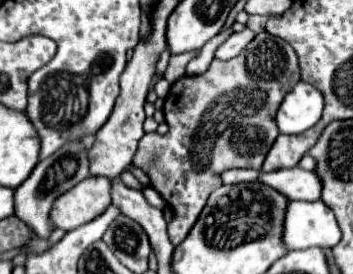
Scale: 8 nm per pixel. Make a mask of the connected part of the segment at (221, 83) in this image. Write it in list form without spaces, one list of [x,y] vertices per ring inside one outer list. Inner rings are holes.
[[[260,33],[254,41],[230,61],[214,59],[206,73],[200,75],[184,75],[172,87],[164,101],[164,115],[168,115],[168,133],[146,133],[140,139],[138,153],[134,155],[134,165],[140,167],[148,177],[150,185],[162,195],[168,207],[172,207],[172,221],[168,223],[168,237],[174,245],[182,243],[190,233],[192,225],[196,223],[202,207],[206,205],[208,195],[222,185],[222,171],[242,167],[242,169],[260,169],[266,153],[270,151],[272,143],[280,135],[274,115],[284,99],[290,93],[290,87],[300,81],[300,67],[294,49],[268,33]]]

